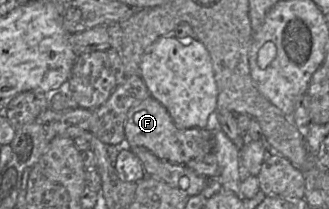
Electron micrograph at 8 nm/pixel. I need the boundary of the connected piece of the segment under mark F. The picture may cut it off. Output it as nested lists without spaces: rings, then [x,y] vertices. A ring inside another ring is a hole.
[[[151,96],[129,109],[125,121],[125,140],[129,147],[144,147],[157,157],[180,165],[213,152],[212,132],[206,128],[177,127],[167,109]]]

